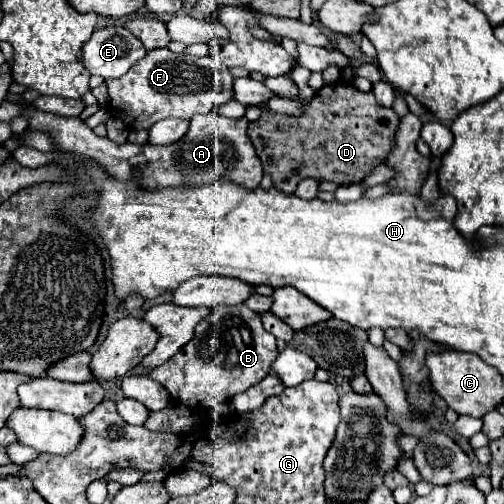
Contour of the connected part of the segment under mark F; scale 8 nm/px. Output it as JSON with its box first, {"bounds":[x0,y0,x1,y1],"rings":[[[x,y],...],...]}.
{"bounds":[107,48,233,130],"rings":[[[169,48],[149,50],[137,66],[133,66],[125,76],[107,80],[111,110],[115,118],[121,118],[129,128],[147,130],[157,120],[169,116],[191,120],[195,114],[217,112],[219,106],[233,100],[233,76],[213,56],[187,56],[173,54]]]}

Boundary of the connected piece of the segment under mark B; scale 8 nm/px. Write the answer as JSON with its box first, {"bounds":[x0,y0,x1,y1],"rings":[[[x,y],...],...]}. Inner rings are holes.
{"bounds":[147,304,277,408],"rings":[[[245,304],[217,306],[197,324],[195,338],[165,364],[149,370],[147,376],[161,382],[179,404],[189,408],[209,406],[209,400],[225,402],[263,380],[277,354],[277,338],[263,330],[257,312],[249,310]]]}

